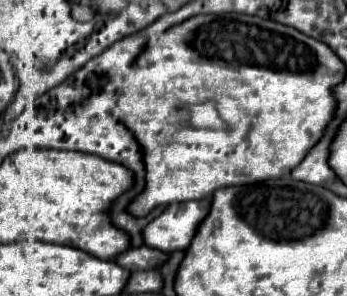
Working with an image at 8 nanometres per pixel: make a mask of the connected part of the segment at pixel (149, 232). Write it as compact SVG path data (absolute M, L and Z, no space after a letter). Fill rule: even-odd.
M200 201L176 203L176 207L168 207L144 229L146 245L156 247L160 251L188 249L202 221L202 213L204 211L200 211Z

